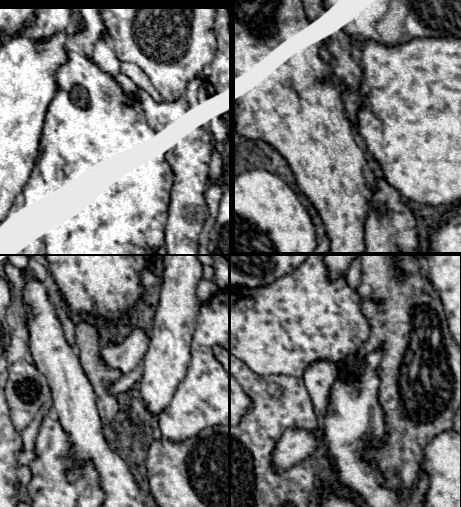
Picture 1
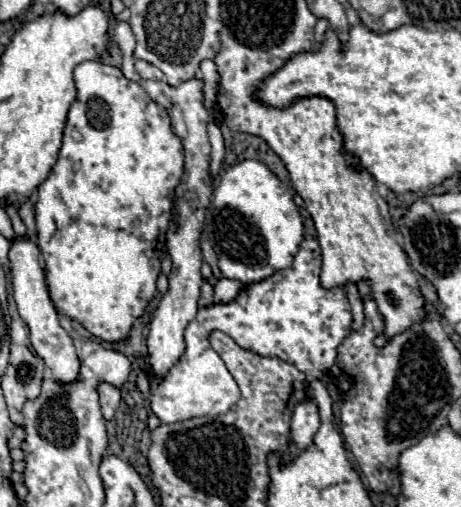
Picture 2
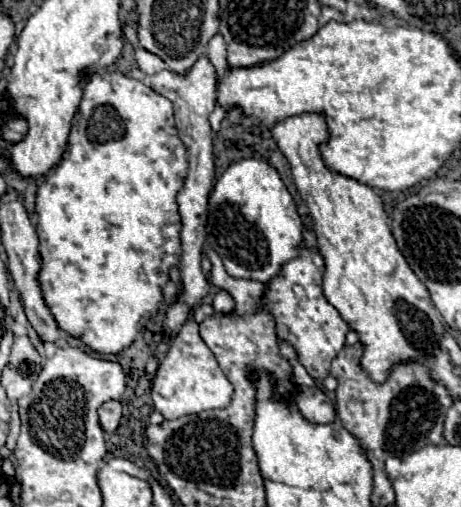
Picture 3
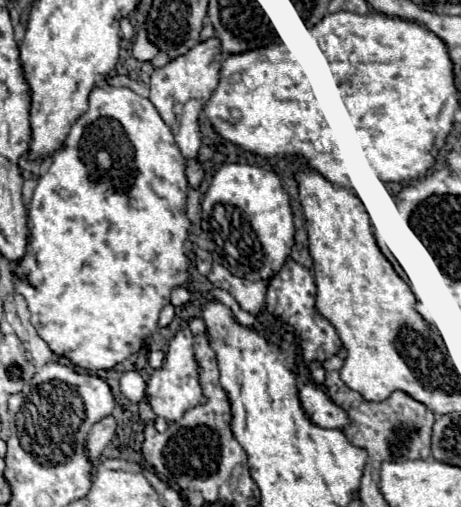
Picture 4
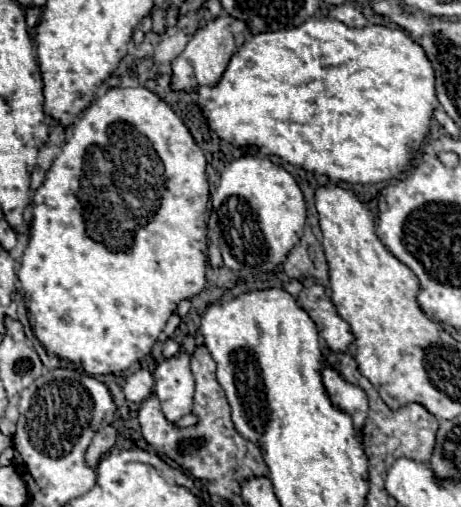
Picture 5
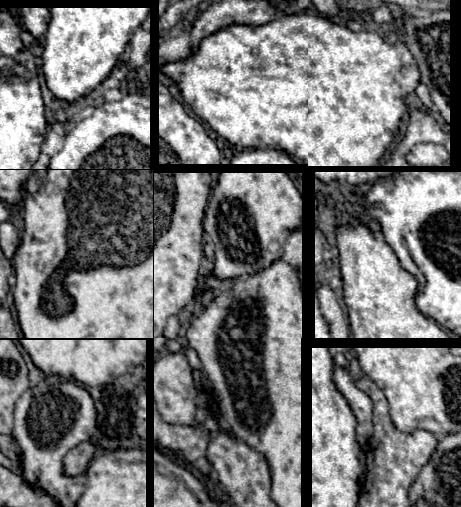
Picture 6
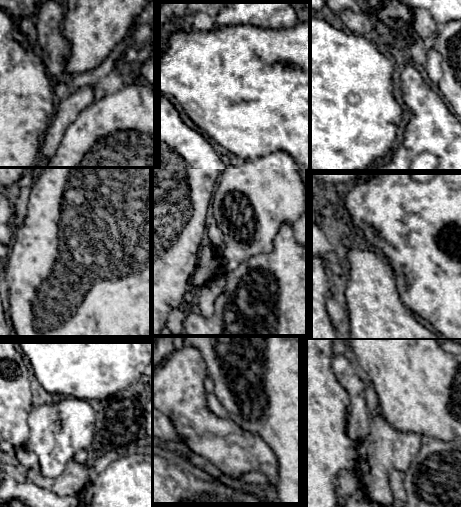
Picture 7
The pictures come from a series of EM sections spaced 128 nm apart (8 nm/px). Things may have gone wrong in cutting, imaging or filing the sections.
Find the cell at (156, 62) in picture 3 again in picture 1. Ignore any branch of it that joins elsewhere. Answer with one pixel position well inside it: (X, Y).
(137, 75)

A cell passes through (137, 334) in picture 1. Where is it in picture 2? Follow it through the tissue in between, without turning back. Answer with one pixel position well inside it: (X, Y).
(66, 434)

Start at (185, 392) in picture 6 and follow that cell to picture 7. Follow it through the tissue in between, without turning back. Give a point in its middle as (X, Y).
(177, 387)

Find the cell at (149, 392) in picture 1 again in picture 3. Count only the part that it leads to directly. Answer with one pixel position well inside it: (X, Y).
(194, 99)

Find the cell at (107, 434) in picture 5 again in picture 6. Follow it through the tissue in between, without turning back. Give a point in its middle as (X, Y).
(77, 461)

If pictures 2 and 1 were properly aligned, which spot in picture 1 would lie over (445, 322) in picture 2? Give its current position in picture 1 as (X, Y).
(448, 330)

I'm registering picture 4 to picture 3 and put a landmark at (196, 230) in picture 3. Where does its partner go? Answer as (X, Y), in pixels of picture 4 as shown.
(191, 233)

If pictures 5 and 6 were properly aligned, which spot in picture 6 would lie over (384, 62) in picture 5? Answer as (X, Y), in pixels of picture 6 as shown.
(372, 58)

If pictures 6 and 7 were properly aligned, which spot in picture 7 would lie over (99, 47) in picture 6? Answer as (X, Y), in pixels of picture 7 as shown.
(102, 35)

